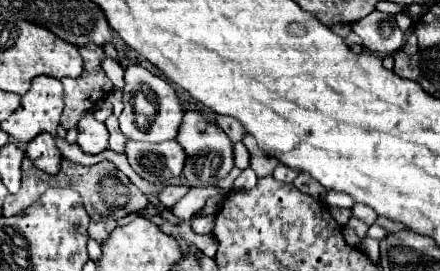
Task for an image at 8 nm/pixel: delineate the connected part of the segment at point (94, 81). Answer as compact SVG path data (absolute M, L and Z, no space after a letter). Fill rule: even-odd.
M90 43L80 47L84 59L84 71L76 79L62 79L64 85L64 111L60 123L70 129L76 127L80 115L94 107L94 103L112 91L112 81L102 69L104 49Z

